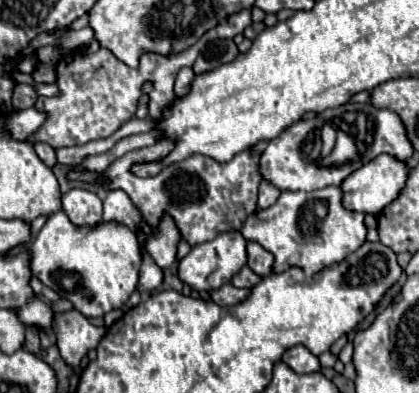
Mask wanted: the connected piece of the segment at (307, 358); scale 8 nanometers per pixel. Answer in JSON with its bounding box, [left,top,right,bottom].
[282,345,320,373]

